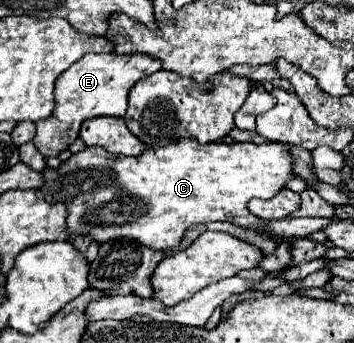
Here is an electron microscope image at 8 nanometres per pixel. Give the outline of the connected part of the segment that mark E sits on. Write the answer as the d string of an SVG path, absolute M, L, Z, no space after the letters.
M86 54L78 62L74 62L68 70L64 70L54 88L56 108L52 116L42 122L36 122L34 146L42 156L58 156L66 150L80 134L80 126L88 118L96 116L124 116L128 108L128 92L142 78L162 68L160 60L154 60L144 54Z

